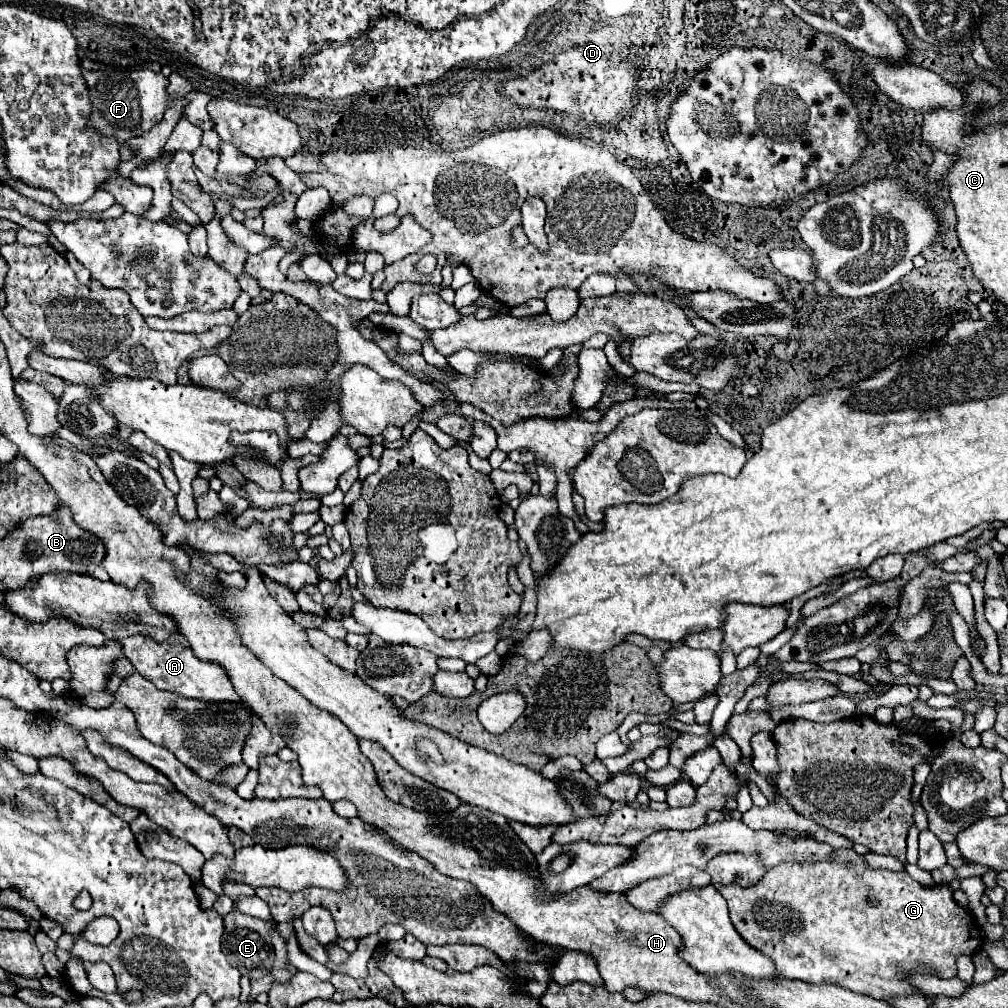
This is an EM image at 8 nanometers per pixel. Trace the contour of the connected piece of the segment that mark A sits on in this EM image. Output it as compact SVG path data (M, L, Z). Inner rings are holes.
M173 634L163 644L157 644L149 636L129 636L119 642L123 644L125 656L135 666L135 670L147 680L151 680L159 690L173 692L183 698L203 700L207 704L245 704L243 698L235 694L235 688L231 686L227 672L221 666L215 666L215 662L199 662L191 646L187 646L187 640L179 638L179 634Z

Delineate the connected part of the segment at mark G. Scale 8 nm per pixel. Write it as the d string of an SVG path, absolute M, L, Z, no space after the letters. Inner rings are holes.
M835 850L835 862L811 864L781 864L771 868L763 880L749 888L741 886L715 886L727 900L729 916L741 938L755 950L769 956L777 974L803 982L831 982L859 994L883 1000L885 996L917 992L903 982L903 972L923 972L939 978L955 978L955 960L961 954L973 954L983 938L979 926L967 920L965 908L957 906L947 886L923 888L905 870L887 872L863 866L863 860L849 850ZM867 896L877 900L877 906L867 904Z

